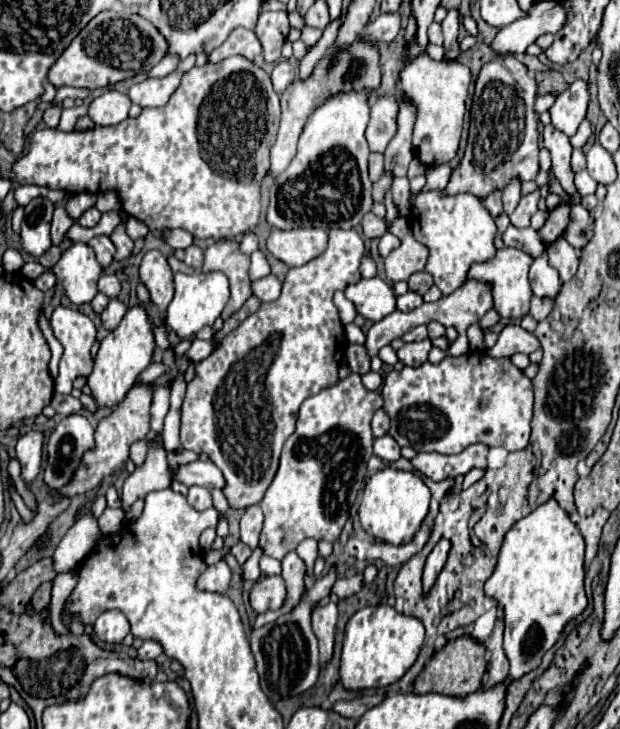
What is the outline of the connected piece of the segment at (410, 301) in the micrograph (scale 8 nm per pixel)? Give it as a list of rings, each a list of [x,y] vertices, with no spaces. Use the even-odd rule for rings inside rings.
[[[407,292],[403,296],[397,296],[397,308],[403,310],[403,312],[409,312],[409,310],[415,310],[423,304],[423,298],[417,294],[417,292]]]

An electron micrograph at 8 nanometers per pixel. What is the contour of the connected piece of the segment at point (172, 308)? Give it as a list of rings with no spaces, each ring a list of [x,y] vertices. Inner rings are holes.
[[[195,272],[195,274],[175,274],[175,296],[167,308],[167,326],[175,330],[179,338],[191,340],[203,326],[213,326],[221,316],[229,300],[229,280],[223,272]]]

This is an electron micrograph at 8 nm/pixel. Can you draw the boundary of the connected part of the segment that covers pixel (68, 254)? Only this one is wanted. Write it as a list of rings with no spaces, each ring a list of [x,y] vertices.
[[[75,242],[69,246],[51,270],[57,280],[61,280],[65,294],[73,304],[91,302],[95,298],[97,280],[103,268],[95,258],[93,248],[85,242]]]

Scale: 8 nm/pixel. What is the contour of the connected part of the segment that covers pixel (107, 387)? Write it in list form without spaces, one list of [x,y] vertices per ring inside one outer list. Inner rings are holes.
[[[143,306],[129,308],[121,324],[101,342],[93,372],[87,376],[87,386],[91,388],[91,396],[95,398],[99,408],[115,408],[123,400],[127,390],[135,384],[137,376],[151,364],[153,350],[153,324],[147,316],[147,310]]]

